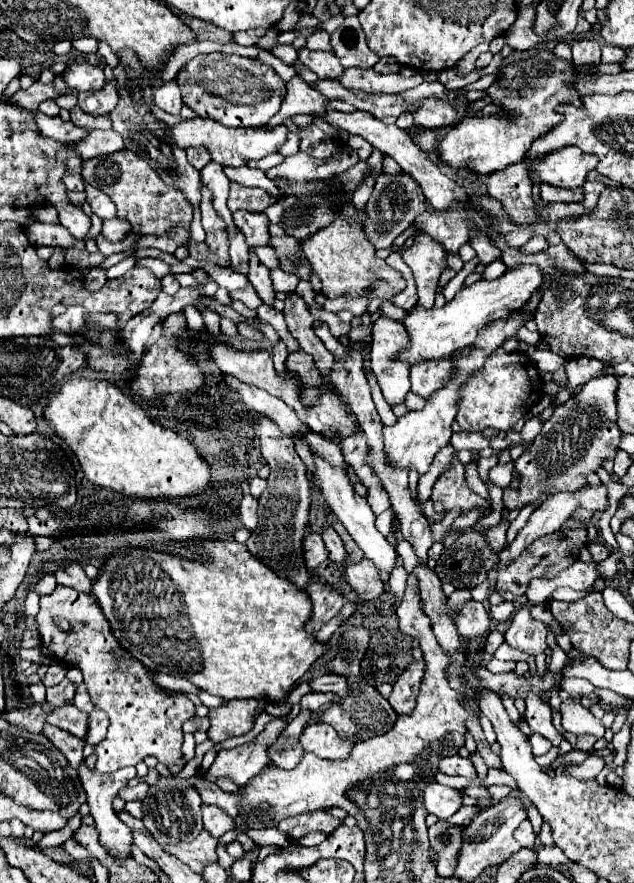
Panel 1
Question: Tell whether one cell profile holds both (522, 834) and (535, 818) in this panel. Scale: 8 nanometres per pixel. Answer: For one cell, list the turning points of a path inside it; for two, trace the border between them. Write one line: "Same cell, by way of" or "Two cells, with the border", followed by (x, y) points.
Two cells, with the border (527, 819), (530, 820), (533, 826), (533, 831), (535, 832), (534, 848)

